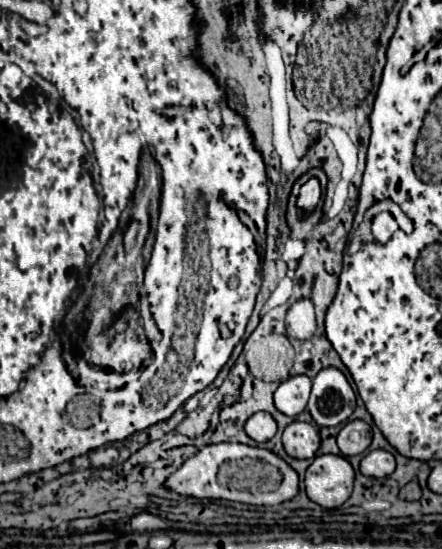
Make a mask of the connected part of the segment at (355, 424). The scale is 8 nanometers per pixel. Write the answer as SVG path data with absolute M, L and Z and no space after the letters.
M356 419L356 421L348 421L340 433L338 433L338 447L340 447L340 453L344 457L352 457L352 455L360 455L362 451L368 449L372 441L372 431L370 431L370 425L362 419Z

